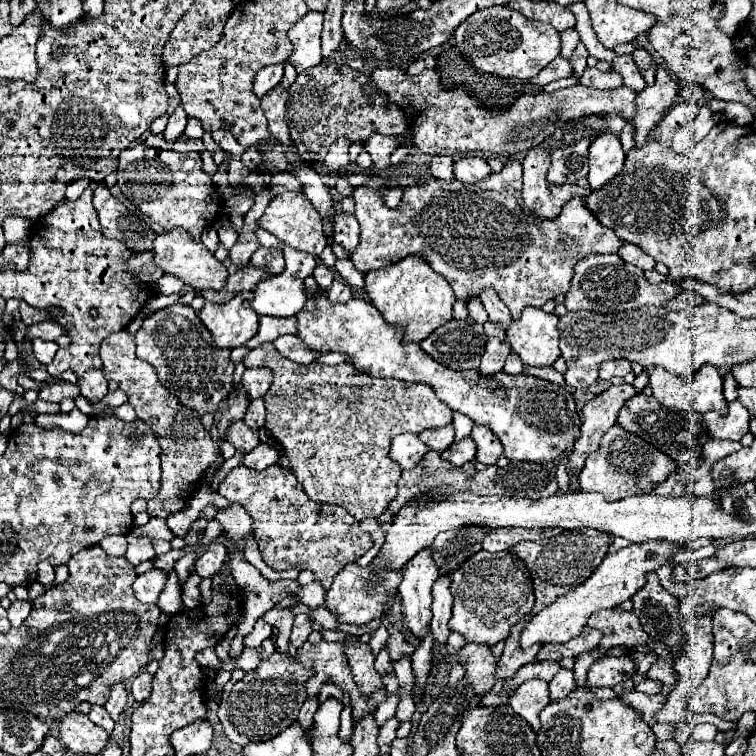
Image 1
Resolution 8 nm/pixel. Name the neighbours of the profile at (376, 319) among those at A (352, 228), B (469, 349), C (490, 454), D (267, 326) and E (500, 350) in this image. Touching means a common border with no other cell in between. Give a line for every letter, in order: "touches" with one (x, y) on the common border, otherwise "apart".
A: apart
B: touches (442, 363)
C: touches (493, 433)
D: touches (296, 325)
E: touches (488, 375)

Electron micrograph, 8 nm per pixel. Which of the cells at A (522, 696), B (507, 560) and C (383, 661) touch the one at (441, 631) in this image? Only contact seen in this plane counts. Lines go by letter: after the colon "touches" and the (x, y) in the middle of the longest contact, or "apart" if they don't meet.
A: apart
B: touches (452, 602)
C: apart

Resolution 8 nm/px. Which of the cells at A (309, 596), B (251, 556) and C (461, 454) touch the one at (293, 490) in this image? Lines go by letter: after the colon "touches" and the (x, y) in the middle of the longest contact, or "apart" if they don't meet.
A: touches (321, 584)
B: touches (267, 563)
C: apart

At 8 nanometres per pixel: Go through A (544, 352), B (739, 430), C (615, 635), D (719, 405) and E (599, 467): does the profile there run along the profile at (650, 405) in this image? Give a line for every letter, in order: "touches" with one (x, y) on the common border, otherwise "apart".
A: apart
B: touches (705, 425)
C: apart
D: touches (665, 405)
E: touches (647, 442)

